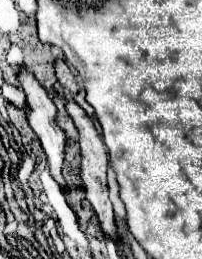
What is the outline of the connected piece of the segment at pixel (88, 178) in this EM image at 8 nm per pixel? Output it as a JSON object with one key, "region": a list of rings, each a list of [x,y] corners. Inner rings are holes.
{"region":[[[66,99],[66,111],[70,115],[70,119],[74,121],[76,129],[78,129],[78,143],[80,143],[80,177],[82,177],[82,187],[86,191],[86,199],[92,203],[98,219],[100,219],[100,225],[102,225],[102,231],[108,233],[114,241],[118,241],[118,235],[116,235],[116,225],[114,225],[114,211],[112,211],[112,203],[108,199],[108,187],[106,187],[106,169],[108,169],[108,151],[106,151],[106,145],[102,143],[92,119],[84,113],[82,107],[76,105],[74,99]]]}

